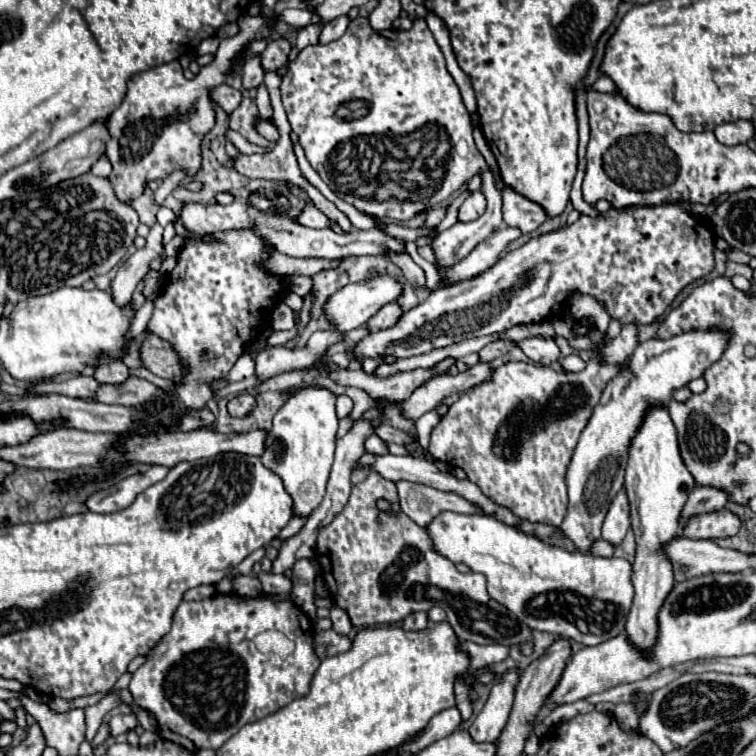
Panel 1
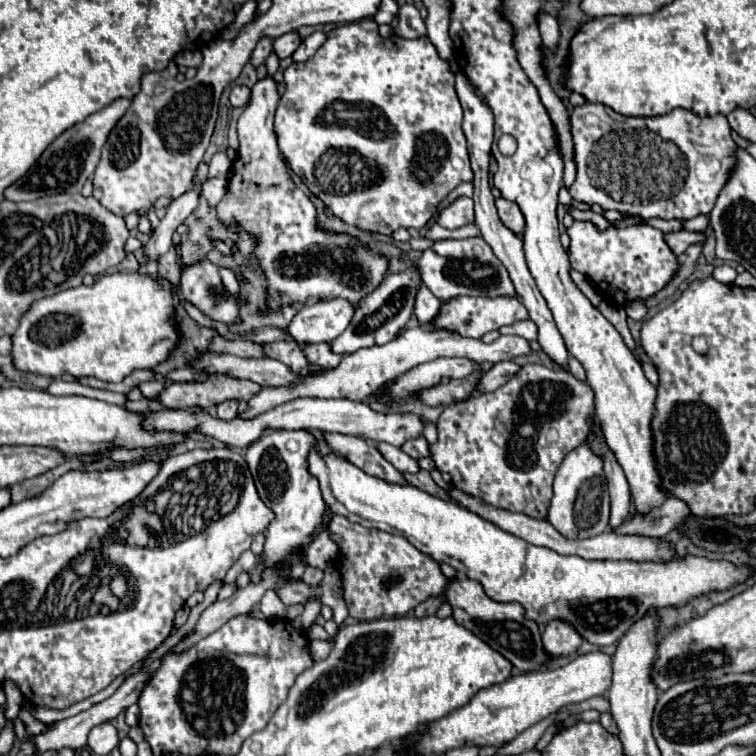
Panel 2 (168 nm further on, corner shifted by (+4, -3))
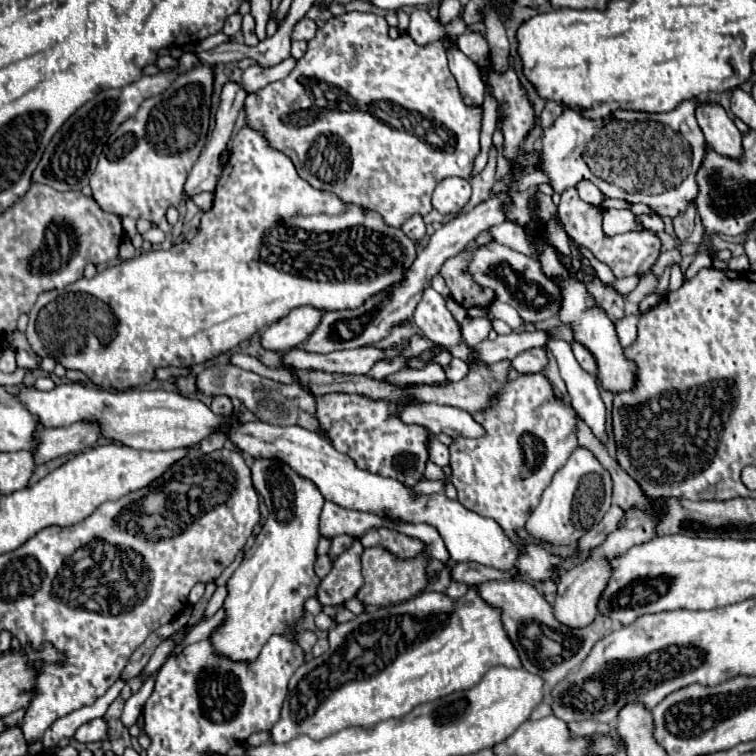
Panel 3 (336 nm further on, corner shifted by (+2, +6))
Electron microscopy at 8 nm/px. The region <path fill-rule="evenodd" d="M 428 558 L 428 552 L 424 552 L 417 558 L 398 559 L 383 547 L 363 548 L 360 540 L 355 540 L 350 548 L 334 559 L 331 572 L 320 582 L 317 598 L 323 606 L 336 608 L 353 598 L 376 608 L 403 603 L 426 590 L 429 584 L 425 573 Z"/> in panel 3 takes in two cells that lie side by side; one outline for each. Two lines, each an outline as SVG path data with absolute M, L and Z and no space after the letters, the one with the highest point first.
M355 540L346 551L334 559L331 572L322 579L317 598L323 606L340 608L357 598L364 580L361 567L363 544Z
M383 547L364 548L361 556L361 567L363 575L363 586L359 589L357 598L364 605L376 606L381 608L389 605L396 605L408 601L410 597L415 597L426 590L428 586L428 575L426 566L428 564L428 552L424 552L417 558L409 560L398 559L391 555Z

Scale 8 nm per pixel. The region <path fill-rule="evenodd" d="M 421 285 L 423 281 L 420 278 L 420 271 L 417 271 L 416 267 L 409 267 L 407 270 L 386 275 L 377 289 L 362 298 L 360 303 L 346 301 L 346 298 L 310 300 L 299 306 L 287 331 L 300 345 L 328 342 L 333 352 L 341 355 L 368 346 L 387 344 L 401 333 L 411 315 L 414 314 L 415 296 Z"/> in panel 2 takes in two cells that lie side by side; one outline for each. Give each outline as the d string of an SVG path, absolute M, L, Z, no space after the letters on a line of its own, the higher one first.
M409 267L404 271L386 275L384 281L380 283L372 294L367 294L362 298L353 319L333 342L330 342L331 349L337 354L349 354L368 346L384 345L392 342L402 329L406 326L411 315L414 314L414 302L417 289L423 285L420 278L420 271L416 267Z
M346 298L310 300L299 306L287 331L300 345L333 342L337 335L349 327L358 307L358 302L349 302Z

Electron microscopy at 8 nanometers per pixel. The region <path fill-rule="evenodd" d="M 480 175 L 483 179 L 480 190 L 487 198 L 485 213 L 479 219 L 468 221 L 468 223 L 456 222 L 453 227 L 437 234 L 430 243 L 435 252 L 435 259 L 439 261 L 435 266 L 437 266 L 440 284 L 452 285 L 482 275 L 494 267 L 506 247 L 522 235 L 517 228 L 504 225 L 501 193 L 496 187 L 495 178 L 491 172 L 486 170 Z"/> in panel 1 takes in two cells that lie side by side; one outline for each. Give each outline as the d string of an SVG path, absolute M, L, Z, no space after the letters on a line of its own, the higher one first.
M489 170L480 174L483 181L480 187L482 195L487 198L486 210L479 219L468 223L456 222L453 227L436 235L432 245L435 259L442 265L453 264L469 255L481 240L487 239L493 231L504 225L502 219L501 193Z
M503 225L493 231L487 239L481 240L469 255L462 256L461 260L456 260L450 265L437 263L435 266L440 284L452 285L482 275L497 264L501 253L521 235L517 228Z

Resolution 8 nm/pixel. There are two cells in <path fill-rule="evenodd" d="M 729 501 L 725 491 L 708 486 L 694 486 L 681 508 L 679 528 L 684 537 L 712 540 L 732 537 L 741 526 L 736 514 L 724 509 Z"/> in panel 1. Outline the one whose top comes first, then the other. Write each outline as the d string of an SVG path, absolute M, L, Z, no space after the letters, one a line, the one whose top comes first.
M694 486L686 499L685 505L681 508L680 530L682 531L687 526L689 519L697 515L723 510L728 501L729 494L725 494L725 491L720 491L715 487Z
M723 508L714 513L697 515L689 519L681 534L693 540L712 540L732 537L737 534L740 526L741 520L738 516Z

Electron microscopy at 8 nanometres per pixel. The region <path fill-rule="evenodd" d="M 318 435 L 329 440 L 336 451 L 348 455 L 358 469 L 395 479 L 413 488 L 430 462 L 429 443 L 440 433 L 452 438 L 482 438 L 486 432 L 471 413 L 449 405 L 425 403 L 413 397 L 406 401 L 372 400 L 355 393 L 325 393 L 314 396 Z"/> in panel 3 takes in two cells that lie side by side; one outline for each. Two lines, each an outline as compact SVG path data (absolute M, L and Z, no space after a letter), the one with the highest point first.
M325 393L314 396L318 418L318 435L329 440L336 451L348 455L358 469L395 479L413 488L419 483L430 462L429 443L436 438L433 432L419 424L400 420L400 412L406 405L420 404L413 397L406 401L372 400L355 393Z
M425 403L406 405L400 412L400 420L408 424L419 424L435 436L446 433L452 438L482 438L486 432L471 413L449 405Z

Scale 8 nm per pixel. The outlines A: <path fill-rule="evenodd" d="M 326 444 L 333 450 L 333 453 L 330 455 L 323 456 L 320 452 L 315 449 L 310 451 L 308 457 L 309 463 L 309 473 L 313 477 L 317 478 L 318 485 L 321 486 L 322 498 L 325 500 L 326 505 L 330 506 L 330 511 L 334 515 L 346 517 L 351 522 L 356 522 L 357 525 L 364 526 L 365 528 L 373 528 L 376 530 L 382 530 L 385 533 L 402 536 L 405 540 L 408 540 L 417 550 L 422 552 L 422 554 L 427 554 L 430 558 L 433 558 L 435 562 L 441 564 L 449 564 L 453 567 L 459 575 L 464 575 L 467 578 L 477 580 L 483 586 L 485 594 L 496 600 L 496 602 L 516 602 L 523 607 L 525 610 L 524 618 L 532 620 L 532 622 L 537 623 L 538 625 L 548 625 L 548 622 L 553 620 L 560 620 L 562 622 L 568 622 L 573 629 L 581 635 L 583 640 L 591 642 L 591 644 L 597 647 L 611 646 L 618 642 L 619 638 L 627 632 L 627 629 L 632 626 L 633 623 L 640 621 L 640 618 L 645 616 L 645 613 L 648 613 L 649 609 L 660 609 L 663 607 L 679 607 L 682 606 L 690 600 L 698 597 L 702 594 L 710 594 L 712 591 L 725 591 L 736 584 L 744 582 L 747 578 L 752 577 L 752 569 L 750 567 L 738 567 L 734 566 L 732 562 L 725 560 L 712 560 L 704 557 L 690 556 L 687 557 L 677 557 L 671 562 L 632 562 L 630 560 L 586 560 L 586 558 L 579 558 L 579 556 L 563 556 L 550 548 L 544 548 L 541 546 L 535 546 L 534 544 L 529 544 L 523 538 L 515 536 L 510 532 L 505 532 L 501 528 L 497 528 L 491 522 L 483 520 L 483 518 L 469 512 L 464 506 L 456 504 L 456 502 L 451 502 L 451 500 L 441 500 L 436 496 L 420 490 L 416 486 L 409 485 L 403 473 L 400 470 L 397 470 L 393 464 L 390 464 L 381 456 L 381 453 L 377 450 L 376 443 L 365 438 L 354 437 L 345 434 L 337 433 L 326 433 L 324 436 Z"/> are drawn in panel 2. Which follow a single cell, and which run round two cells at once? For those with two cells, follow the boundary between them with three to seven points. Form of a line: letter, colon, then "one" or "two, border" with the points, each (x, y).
A: two, border (333, 452), (343, 456), (370, 475), (383, 478), (389, 482), (408, 485)

